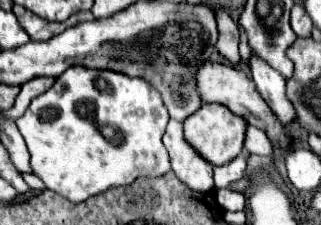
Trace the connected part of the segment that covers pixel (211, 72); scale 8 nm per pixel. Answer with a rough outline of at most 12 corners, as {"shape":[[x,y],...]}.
{"shape":[[206,61],[196,87],[202,103],[234,109],[264,129],[276,147],[288,131],[260,99],[256,85],[232,65]]}

